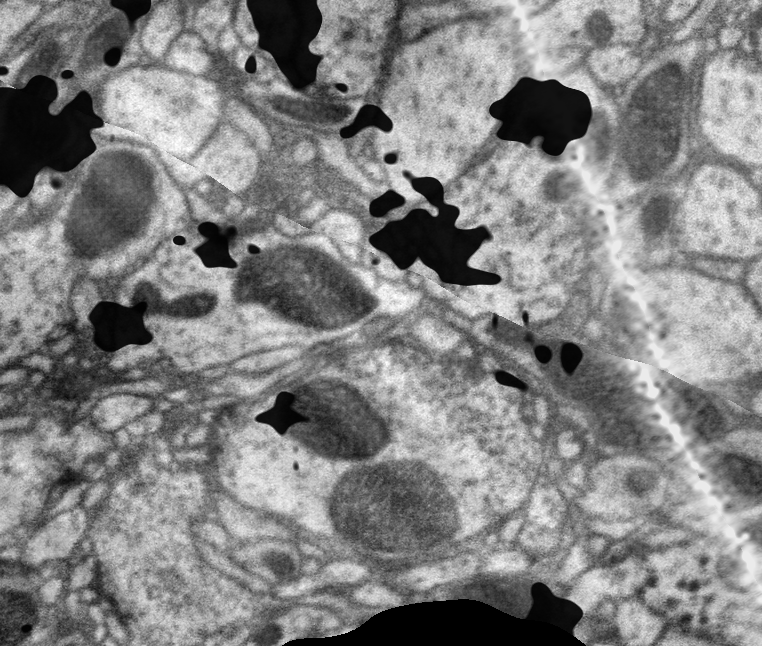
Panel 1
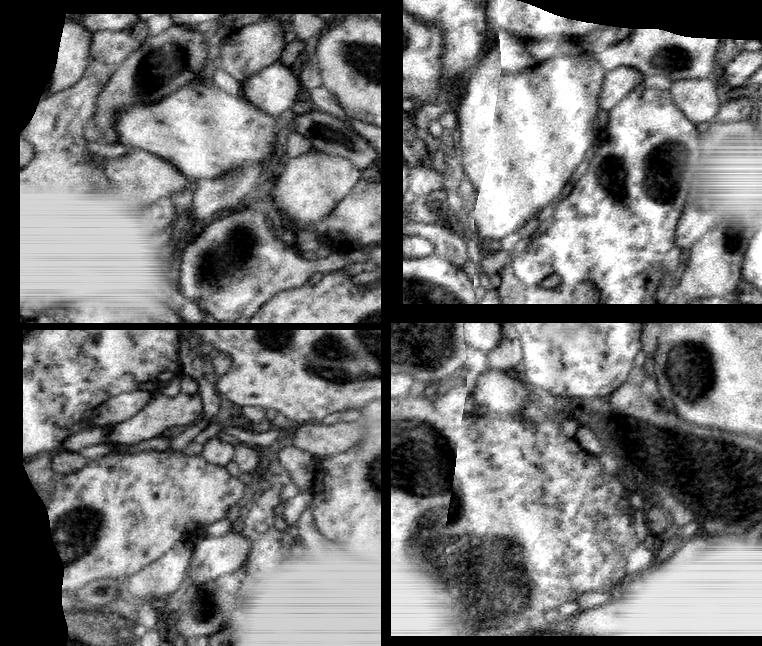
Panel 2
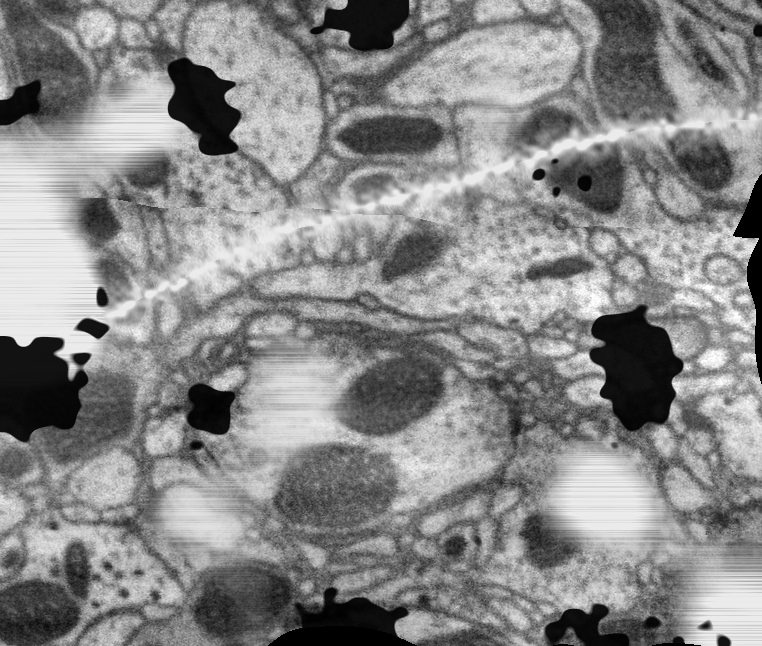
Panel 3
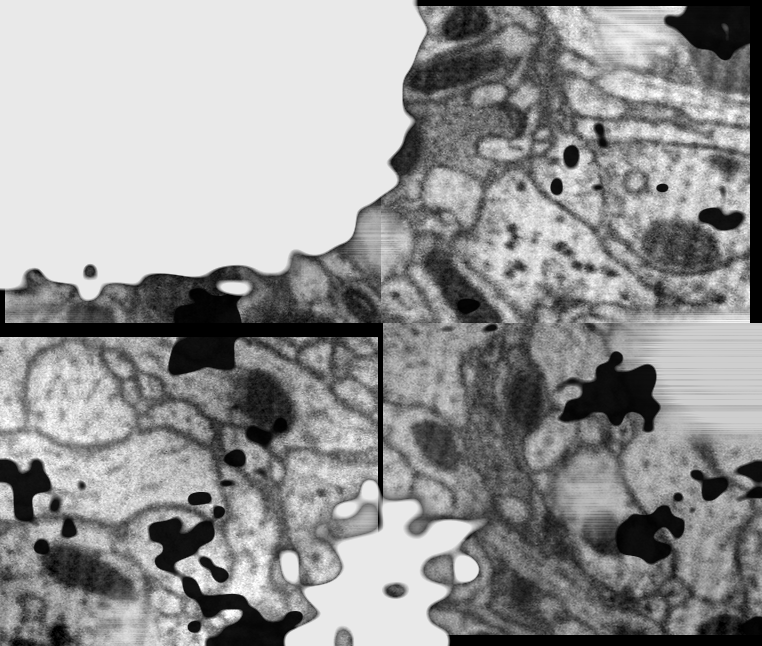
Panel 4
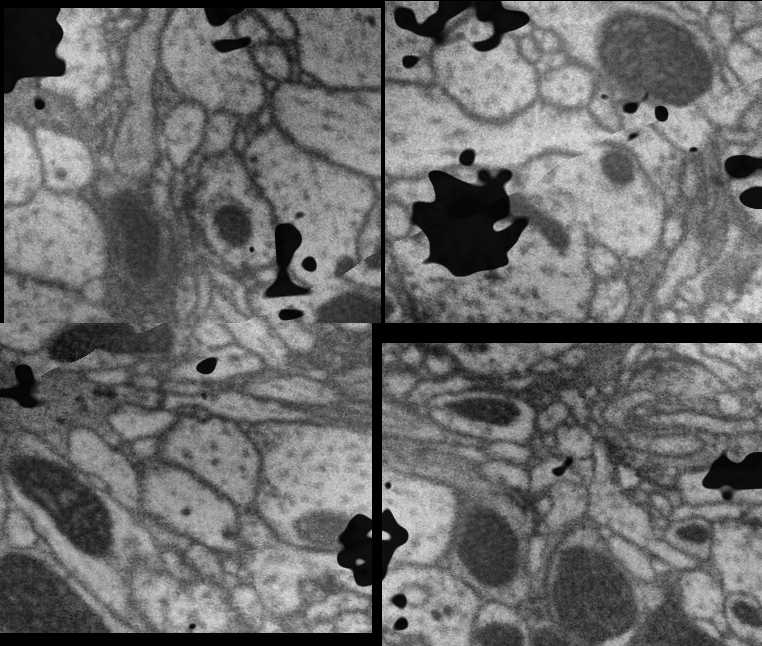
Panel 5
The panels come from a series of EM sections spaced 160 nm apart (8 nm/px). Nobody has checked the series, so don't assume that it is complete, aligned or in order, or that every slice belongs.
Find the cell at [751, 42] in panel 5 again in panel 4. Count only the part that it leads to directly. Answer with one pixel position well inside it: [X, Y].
[372, 372]

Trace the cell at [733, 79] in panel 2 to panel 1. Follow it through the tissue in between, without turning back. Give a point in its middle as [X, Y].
[684, 0]

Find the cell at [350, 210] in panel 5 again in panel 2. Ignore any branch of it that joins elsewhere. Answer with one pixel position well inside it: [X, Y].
[518, 144]

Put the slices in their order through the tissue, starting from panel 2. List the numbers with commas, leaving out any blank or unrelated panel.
2, 1, 3, 4, 5

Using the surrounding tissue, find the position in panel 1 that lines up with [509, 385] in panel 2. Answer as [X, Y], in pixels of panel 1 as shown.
[414, 304]

